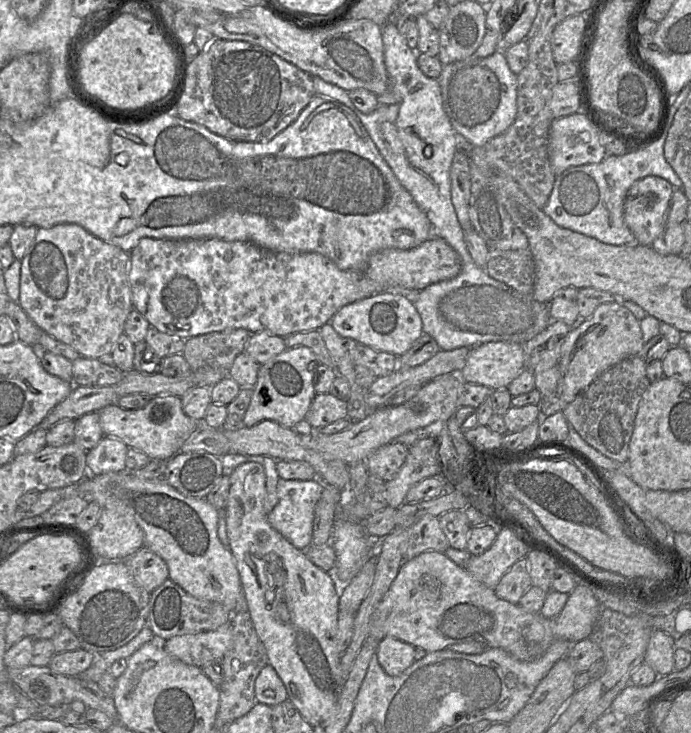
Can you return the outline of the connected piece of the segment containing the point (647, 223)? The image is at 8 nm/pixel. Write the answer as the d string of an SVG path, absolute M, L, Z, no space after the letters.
M658 176L635 181L627 191L623 216L638 244L651 246L666 228L666 212L674 187Z

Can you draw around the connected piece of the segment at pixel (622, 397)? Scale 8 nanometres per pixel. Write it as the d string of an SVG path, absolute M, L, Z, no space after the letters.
M639 356L625 358L599 375L562 411L567 422L591 447L625 465L638 405L650 385L646 362Z

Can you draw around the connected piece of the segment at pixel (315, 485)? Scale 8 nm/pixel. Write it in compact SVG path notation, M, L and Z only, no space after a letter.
M320 479L284 480L277 483L278 502L267 514L270 525L296 548L306 551L312 543L314 509L321 497L324 483Z

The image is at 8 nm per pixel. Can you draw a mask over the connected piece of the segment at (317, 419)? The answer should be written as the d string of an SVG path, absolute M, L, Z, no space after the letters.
M330 393L316 394L304 419L319 429L339 419L347 418L347 401Z

